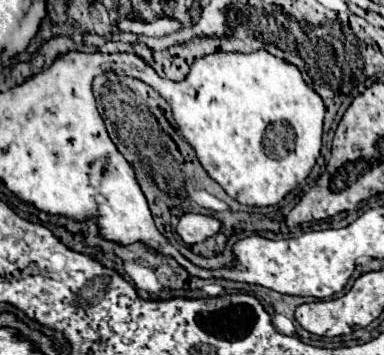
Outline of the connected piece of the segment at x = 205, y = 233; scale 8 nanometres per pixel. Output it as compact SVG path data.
M184 214L178 222L176 233L184 244L193 245L218 233L220 228L221 222L212 216Z

